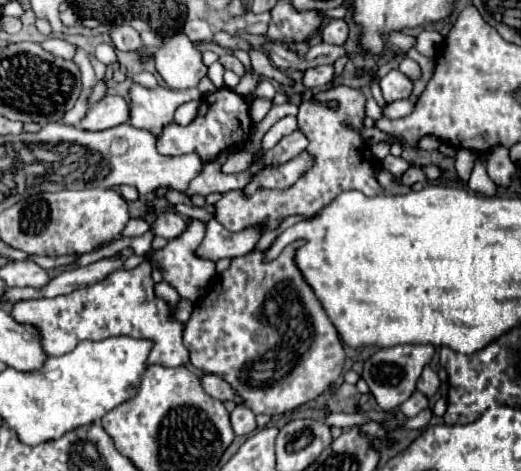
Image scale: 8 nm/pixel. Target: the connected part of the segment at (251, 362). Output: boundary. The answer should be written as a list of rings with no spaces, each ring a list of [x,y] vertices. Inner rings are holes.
[[[303,241],[287,245],[271,263],[263,261],[261,251],[235,257],[231,261],[231,267],[217,275],[205,297],[195,303],[191,319],[185,325],[183,343],[189,351],[191,365],[199,371],[213,373],[225,379],[241,397],[241,403],[247,405],[255,415],[283,415],[293,411],[297,405],[317,399],[341,377],[347,359],[333,323],[329,321],[313,289],[305,283],[301,271],[293,261],[293,255],[301,245]],[[267,297],[273,297],[279,303],[277,315],[263,317],[263,303]]]

